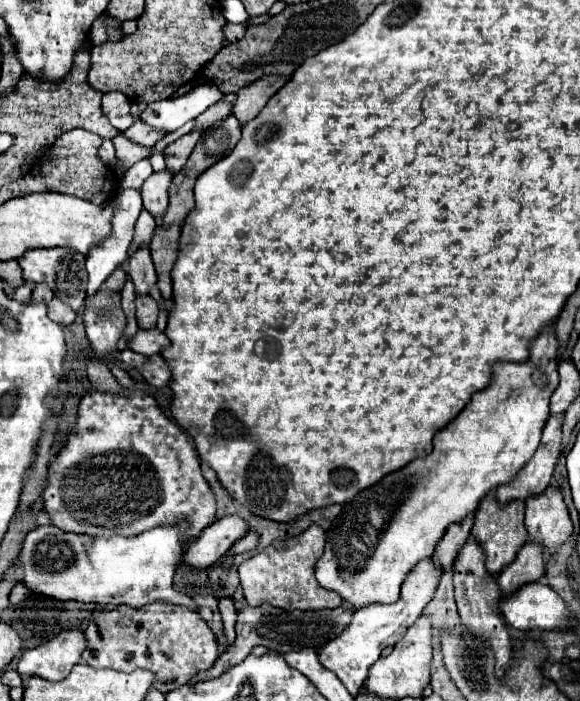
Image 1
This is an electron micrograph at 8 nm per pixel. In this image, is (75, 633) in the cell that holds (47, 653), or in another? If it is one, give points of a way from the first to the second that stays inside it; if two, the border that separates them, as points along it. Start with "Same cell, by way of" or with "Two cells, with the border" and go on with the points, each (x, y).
Same cell, by way of (75, 638)

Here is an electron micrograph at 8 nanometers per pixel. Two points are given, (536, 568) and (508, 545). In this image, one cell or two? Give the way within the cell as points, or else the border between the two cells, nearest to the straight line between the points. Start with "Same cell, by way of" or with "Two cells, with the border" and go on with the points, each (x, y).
Two cells, with the border (496, 577), (498, 577), (505, 566), (508, 566), (515, 560), (517, 552), (519, 552), (521, 546), (528, 539)

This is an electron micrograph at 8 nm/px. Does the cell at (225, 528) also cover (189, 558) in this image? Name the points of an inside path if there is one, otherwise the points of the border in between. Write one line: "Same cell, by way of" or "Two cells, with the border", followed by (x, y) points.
Same cell, by way of (205, 541)

